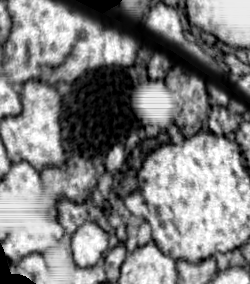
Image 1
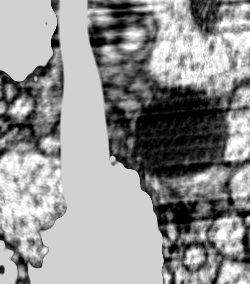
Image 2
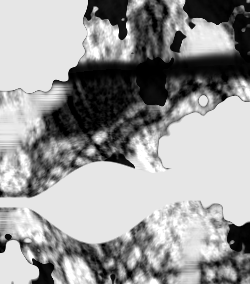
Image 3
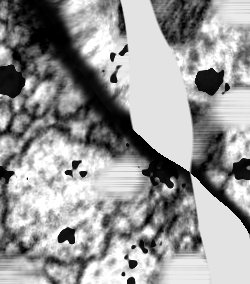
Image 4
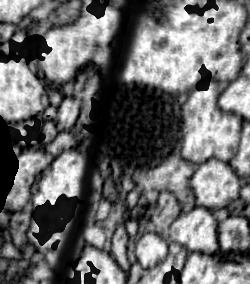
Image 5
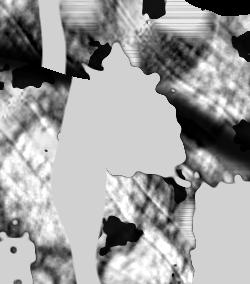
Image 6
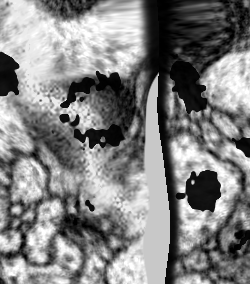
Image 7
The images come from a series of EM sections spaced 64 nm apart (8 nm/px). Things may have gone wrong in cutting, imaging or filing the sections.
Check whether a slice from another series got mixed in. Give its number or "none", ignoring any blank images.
none

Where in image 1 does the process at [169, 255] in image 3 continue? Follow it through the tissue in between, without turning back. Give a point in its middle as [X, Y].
[201, 198]

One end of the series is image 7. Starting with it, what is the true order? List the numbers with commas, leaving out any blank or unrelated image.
7, 6, 4, 2, 5, 3, 1

